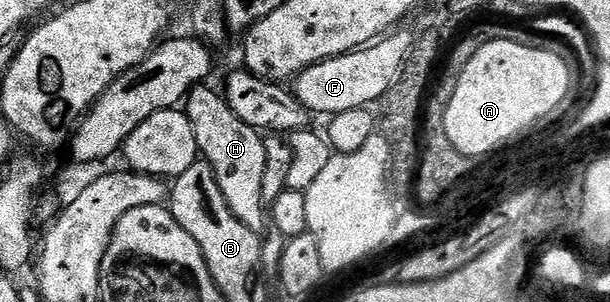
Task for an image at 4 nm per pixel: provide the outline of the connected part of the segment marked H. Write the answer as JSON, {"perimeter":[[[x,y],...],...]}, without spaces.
{"perimeter":[[[209,86],[190,90],[183,101],[183,110],[195,130],[195,142],[200,159],[211,166],[215,182],[235,218],[247,230],[261,234],[267,228],[267,206],[263,202],[263,176],[267,169],[265,140],[258,129],[247,126],[243,118],[231,110],[220,91],[212,92]]]}

